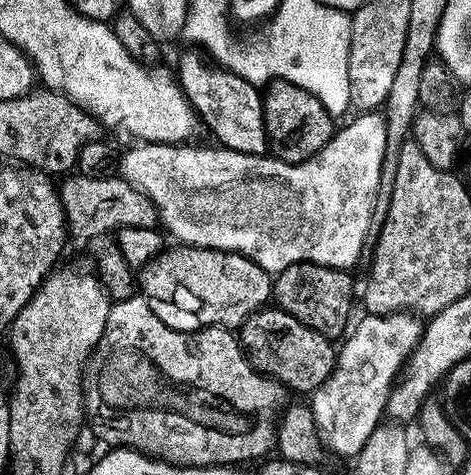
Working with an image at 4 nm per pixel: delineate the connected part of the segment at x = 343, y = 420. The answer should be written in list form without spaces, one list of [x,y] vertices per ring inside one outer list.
[[[399,311],[391,315],[368,315],[365,321],[356,329],[356,334],[345,343],[344,349],[337,356],[335,371],[322,388],[321,393],[328,393],[335,400],[335,417],[341,424],[340,431],[346,435],[349,441],[340,441],[336,445],[337,451],[346,456],[357,458],[365,449],[366,444],[377,434],[386,405],[394,395],[396,377],[409,364],[413,353],[416,352],[422,338],[422,328],[414,318],[408,317],[407,312]]]

